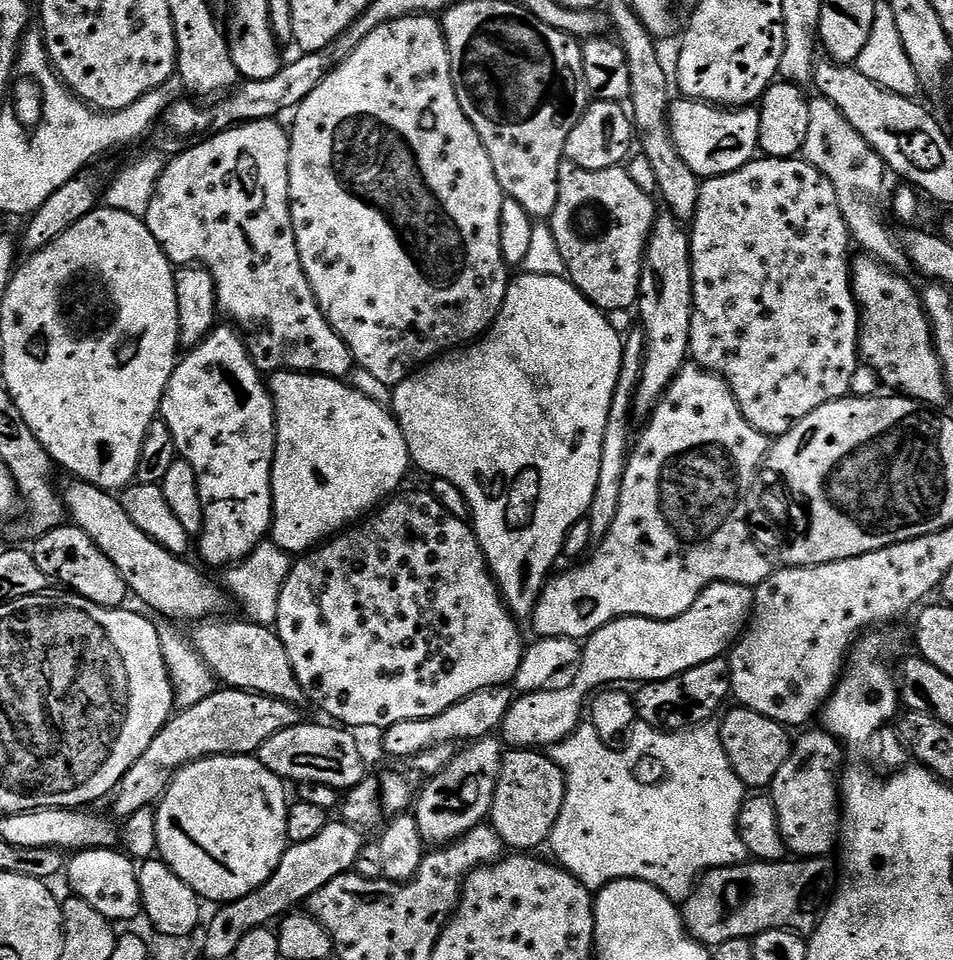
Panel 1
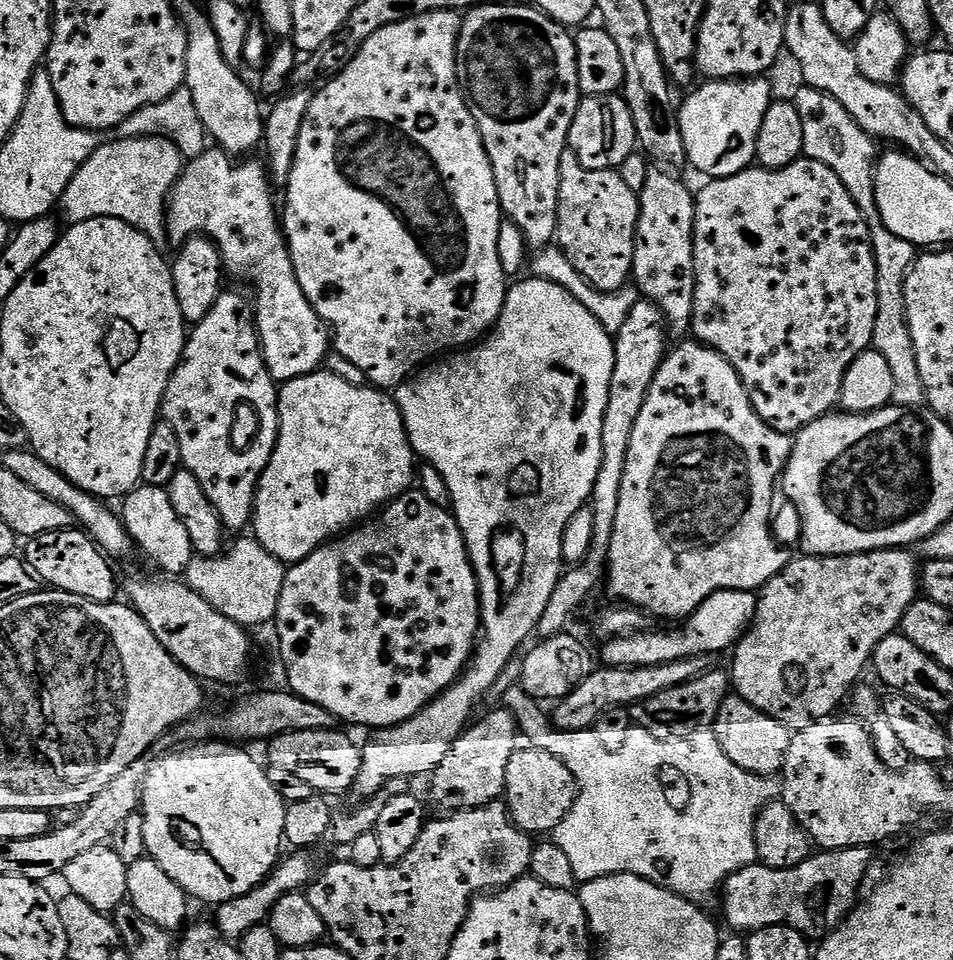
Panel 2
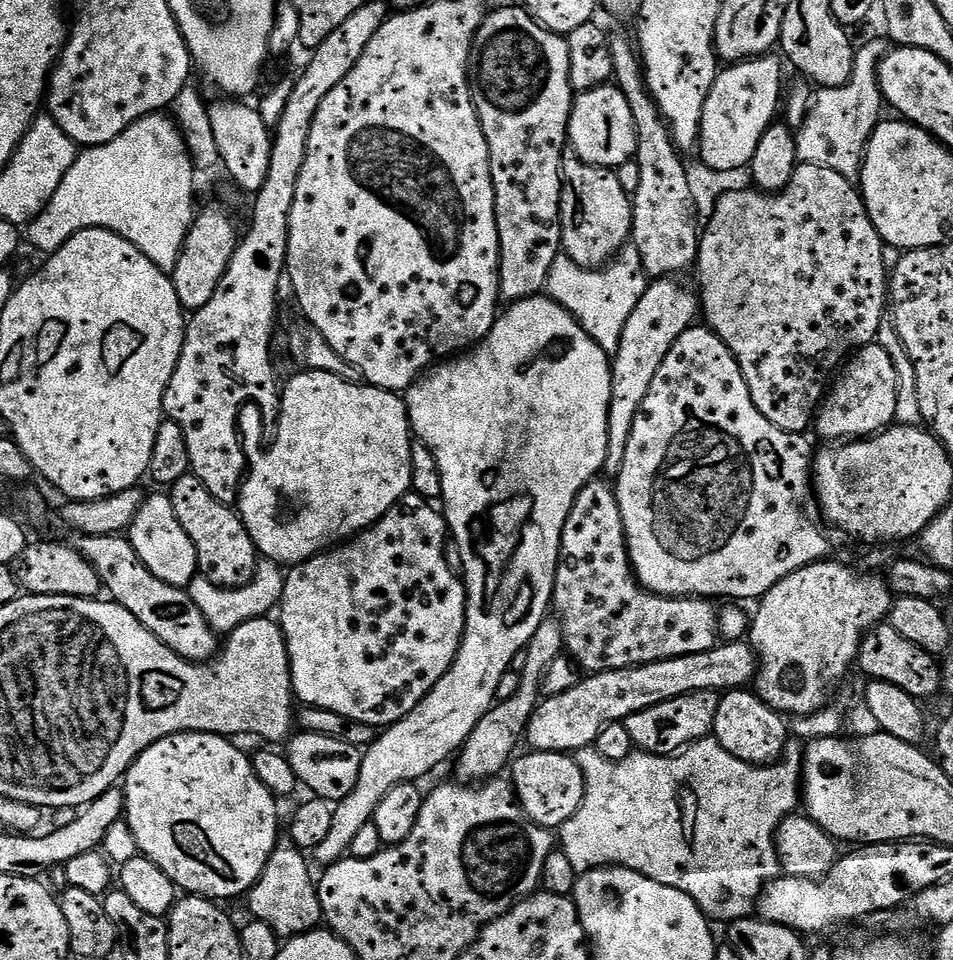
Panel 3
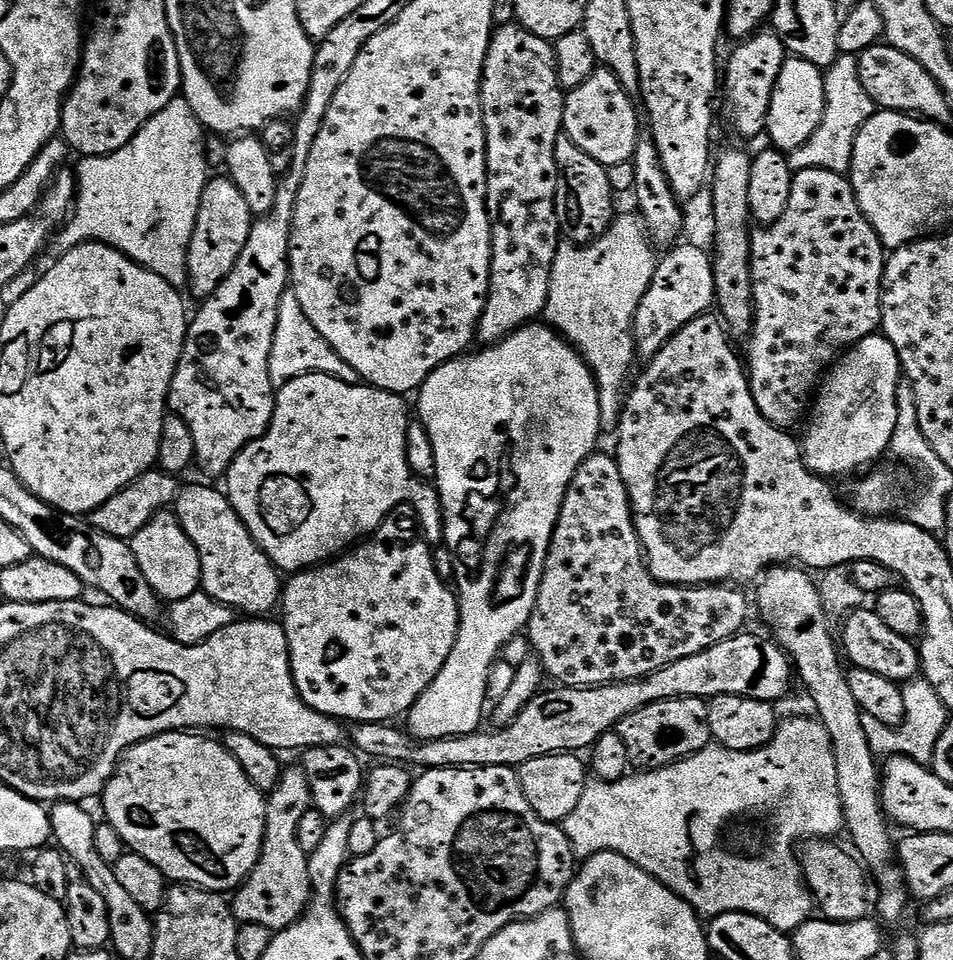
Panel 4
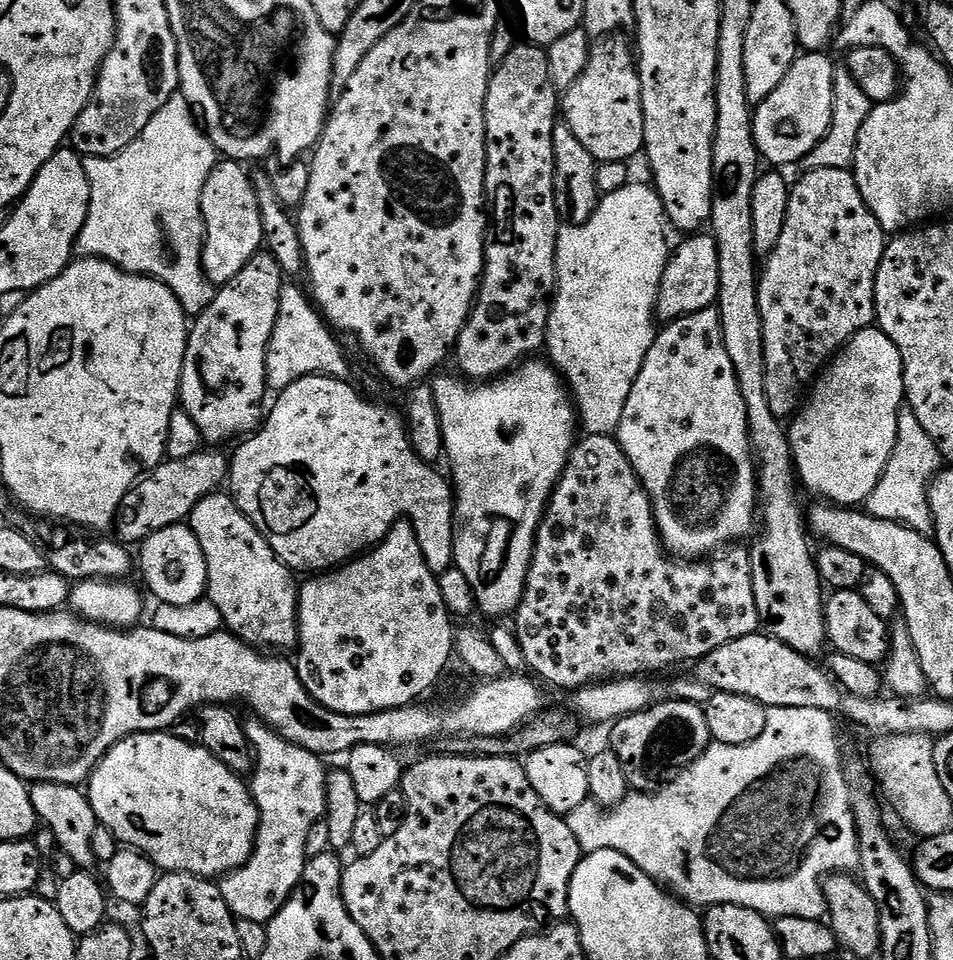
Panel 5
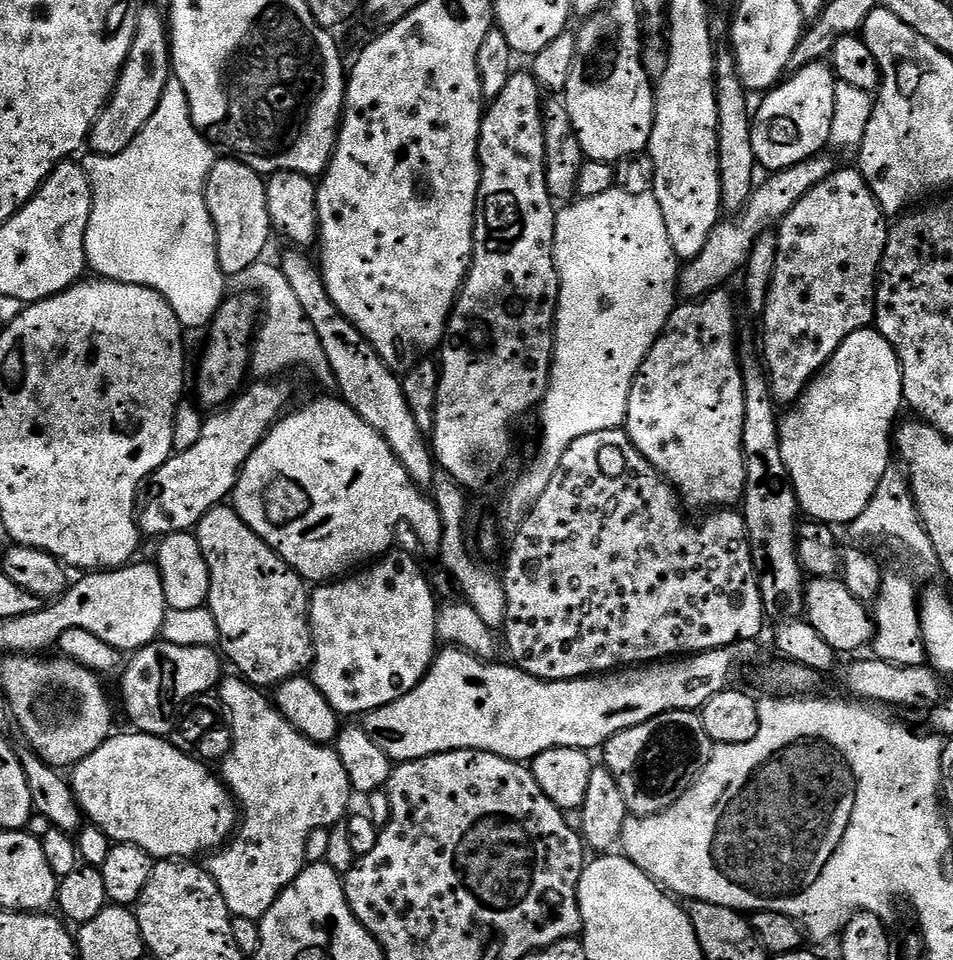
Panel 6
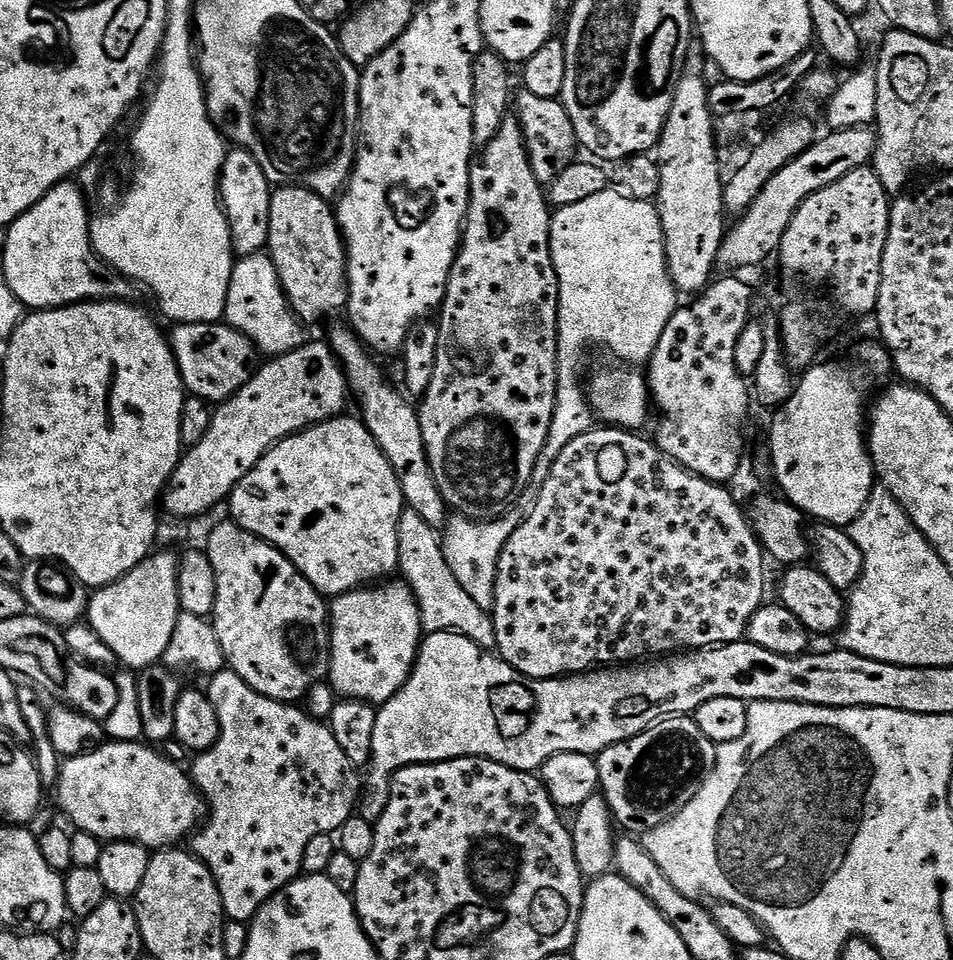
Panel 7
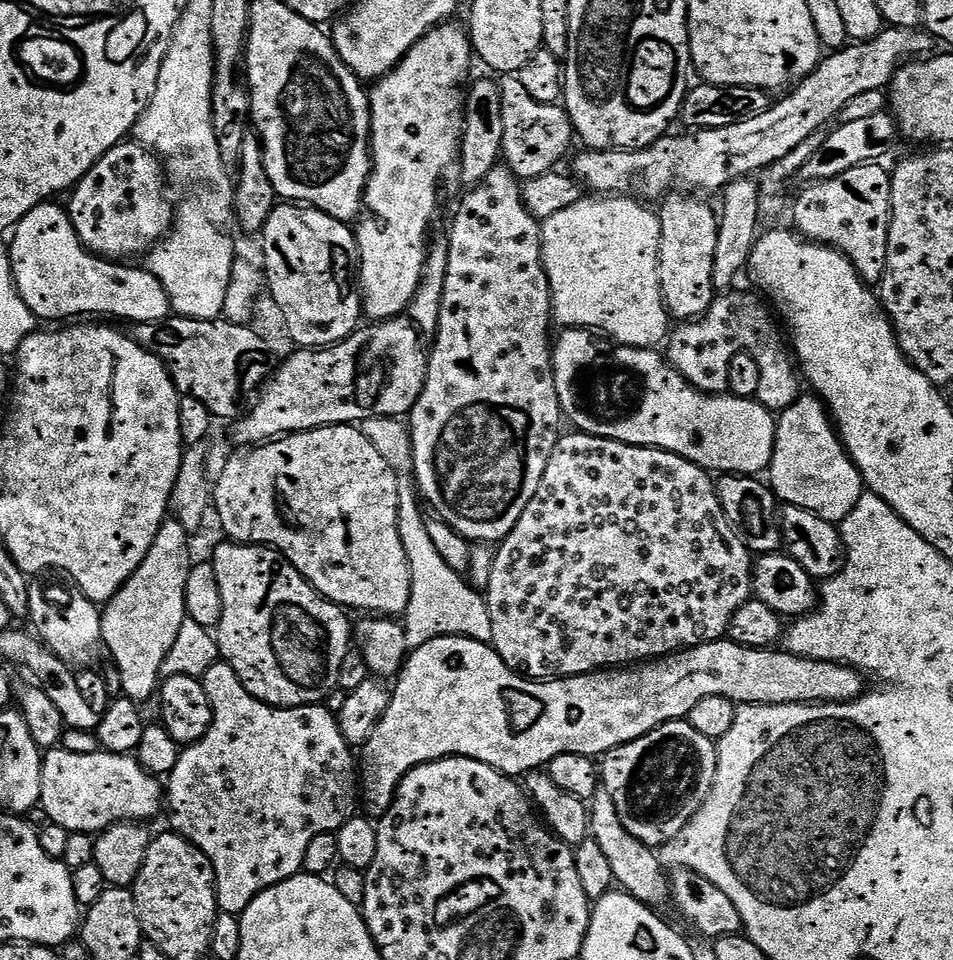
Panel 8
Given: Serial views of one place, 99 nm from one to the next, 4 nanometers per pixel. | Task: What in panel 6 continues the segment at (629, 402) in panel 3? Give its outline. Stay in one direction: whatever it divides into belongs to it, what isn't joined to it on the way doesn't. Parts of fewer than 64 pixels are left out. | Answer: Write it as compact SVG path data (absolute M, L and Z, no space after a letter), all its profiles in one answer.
M819 154L812 159L798 162L788 169L782 169L780 172L771 173L764 185L757 187L753 191L748 204L743 212L735 217L736 224L727 224L721 222L717 224L715 230L706 238L706 246L702 246L702 254L687 261L681 267L678 277L678 292L684 298L699 298L708 295L710 292L717 291L721 287L723 280L728 280L736 271L748 263L748 255L754 246L756 237L761 236L763 232L769 231L773 226L779 225L786 214L808 193L813 186L824 179L834 171L834 164L827 154Z

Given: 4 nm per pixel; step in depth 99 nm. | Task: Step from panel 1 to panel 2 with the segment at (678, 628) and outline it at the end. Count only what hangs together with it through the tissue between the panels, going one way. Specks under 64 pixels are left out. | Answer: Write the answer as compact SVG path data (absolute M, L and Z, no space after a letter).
M722 590L710 594L702 606L698 606L691 616L683 621L684 632L652 632L645 630L633 636L619 636L617 640L607 641L604 647L603 663L609 668L645 668L646 666L662 666L666 662L678 662L679 660L690 660L693 658L704 658L707 652L724 652L735 649L740 643L748 627L754 622L756 613L756 602L758 596L756 592L746 590Z

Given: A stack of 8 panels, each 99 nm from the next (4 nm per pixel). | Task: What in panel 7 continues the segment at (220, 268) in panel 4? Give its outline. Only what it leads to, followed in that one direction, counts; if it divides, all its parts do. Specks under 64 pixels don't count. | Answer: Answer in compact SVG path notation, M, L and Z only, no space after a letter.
M239 146L232 153L223 157L224 165L220 171L220 203L224 205L224 213L228 219L228 225L232 231L232 250L237 257L250 256L259 253L268 243L268 215L272 192L268 188L269 177L259 160L252 155L247 147Z

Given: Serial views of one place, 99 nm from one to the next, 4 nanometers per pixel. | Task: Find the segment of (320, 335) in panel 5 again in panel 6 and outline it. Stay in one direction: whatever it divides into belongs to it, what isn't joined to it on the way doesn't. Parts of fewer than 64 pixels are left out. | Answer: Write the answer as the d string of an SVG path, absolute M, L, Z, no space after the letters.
M261 260L258 263L255 263L254 266L247 267L246 270L242 270L241 274L236 274L229 279L229 287L236 292L241 292L249 290L252 292L260 293L262 292L264 296L262 297L262 319L259 323L257 332L255 333L253 339L253 347L250 352L250 366L253 372L253 375L260 380L268 380L277 376L286 371L288 368L298 368L304 366L314 372L315 378L326 387L331 388L328 390L335 389L337 387L335 376L330 368L330 362L324 354L322 349L322 344L314 330L314 326L309 323L308 316L298 301L295 291L293 291L288 279L281 272L279 265L275 263L268 264L266 260Z

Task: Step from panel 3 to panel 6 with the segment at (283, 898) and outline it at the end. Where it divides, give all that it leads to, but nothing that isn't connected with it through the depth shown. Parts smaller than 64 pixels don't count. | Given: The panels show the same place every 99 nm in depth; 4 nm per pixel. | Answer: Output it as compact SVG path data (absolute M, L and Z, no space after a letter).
M232 674L232 677L221 679L218 685L218 693L220 692L220 700L228 707L228 712L232 715L230 727L232 730L232 749L225 754L222 767L222 779L228 786L229 792L232 793L237 805L242 809L242 815L238 820L238 827L234 835L219 850L213 851L207 857L206 870L214 878L214 882L218 886L218 890L222 894L222 898L226 902L228 909L232 911L235 918L250 918L254 921L261 921L264 915L270 910L270 906L274 906L274 902L282 894L282 890L286 890L286 886L290 886L294 882L294 878L298 878L298 874L303 872L306 867L304 855L306 854L306 838L310 838L310 834L314 834L314 830L319 828L331 829L333 826L339 825L341 821L349 815L348 803L354 799L352 783L346 774L346 766L342 766L342 758L338 758L335 747L327 744L315 744L310 738L306 738L298 730L294 730L294 726L285 716L277 710L275 703L271 699L268 700L263 691L256 685L248 683L247 680L239 675Z

